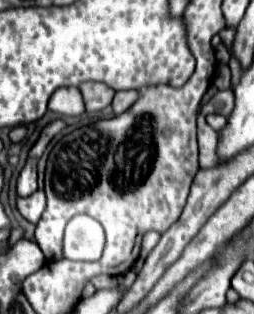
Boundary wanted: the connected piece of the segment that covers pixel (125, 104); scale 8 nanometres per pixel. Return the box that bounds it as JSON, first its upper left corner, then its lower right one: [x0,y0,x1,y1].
[113,90,139,114]

